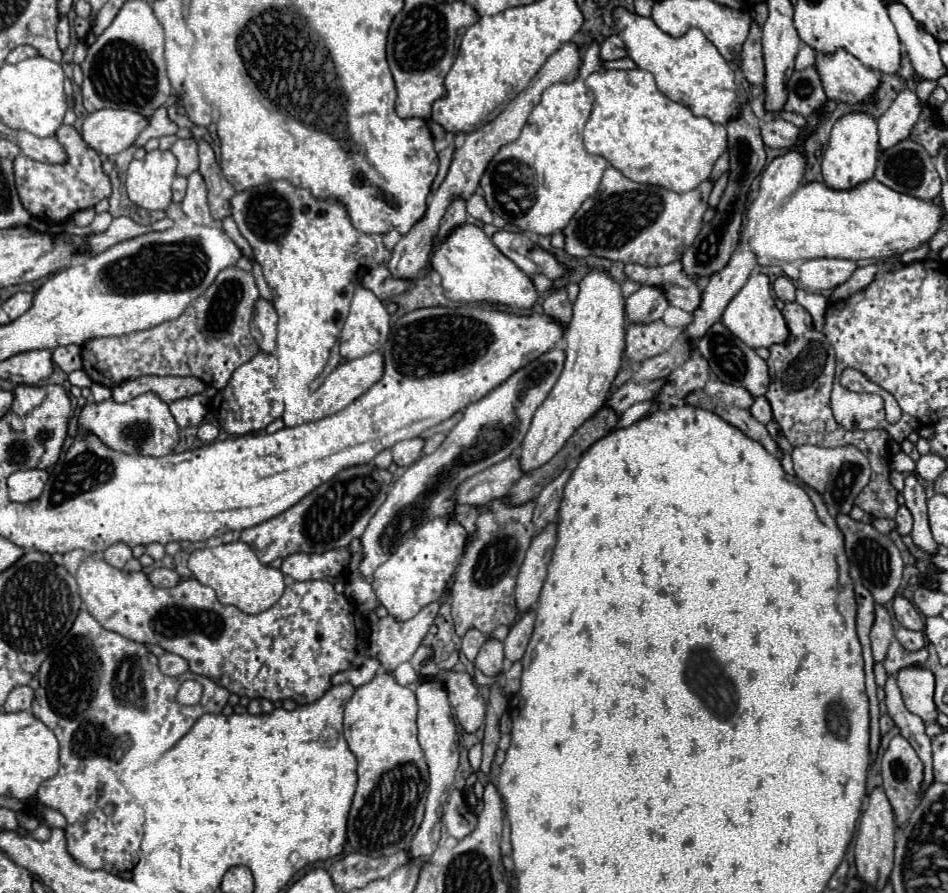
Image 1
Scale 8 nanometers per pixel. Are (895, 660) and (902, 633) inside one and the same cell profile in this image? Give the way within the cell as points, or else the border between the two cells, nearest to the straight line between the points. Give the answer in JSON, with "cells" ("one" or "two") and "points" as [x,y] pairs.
{"cells":"two","points":[[894,639],[897,639],[899,641],[899,644],[901,644],[901,646],[908,651],[919,651],[921,650],[921,648],[926,647]]}

